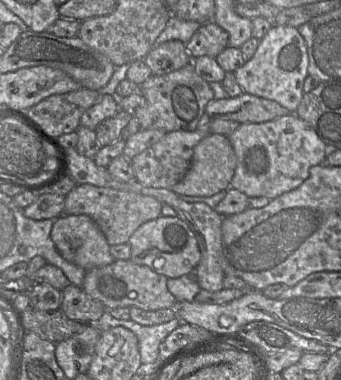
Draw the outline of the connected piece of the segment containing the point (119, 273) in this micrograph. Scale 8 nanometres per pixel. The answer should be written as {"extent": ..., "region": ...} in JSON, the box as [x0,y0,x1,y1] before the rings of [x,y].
{"extent":[82,260,178,311],"region":[[[114,260],[111,264],[87,270],[82,289],[106,308],[137,307],[146,311],[171,309],[178,300],[167,288],[168,278],[145,265],[129,260]]]}

